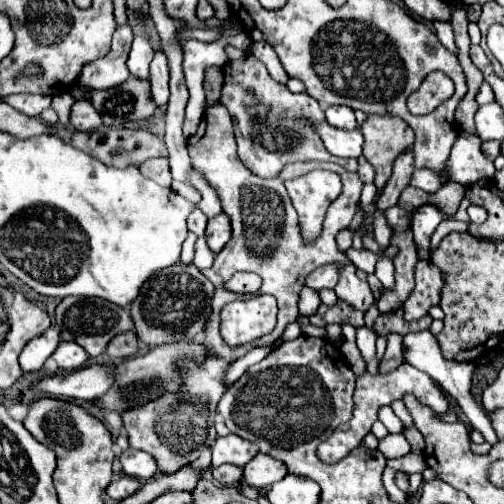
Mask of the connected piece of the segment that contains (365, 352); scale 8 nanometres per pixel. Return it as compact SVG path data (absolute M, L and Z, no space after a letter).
M367 326L357 328L357 348L361 352L361 356L365 358L365 362L369 364L369 370L375 368L379 362L375 360L375 334L373 330L369 330Z

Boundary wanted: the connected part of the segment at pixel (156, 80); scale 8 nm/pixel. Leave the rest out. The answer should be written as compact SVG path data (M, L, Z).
M155 52L155 58L151 62L151 86L153 86L153 100L157 106L163 106L169 102L169 66L165 66L165 54Z

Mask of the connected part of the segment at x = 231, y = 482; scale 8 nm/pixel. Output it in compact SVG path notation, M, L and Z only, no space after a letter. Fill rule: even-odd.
M223 464L213 470L213 480L217 480L223 486L237 486L243 480L243 468L233 464Z

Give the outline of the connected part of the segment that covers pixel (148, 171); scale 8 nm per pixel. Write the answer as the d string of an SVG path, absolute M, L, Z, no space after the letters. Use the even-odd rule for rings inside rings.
M151 158L139 166L141 174L155 180L159 186L171 186L171 172L167 158Z

